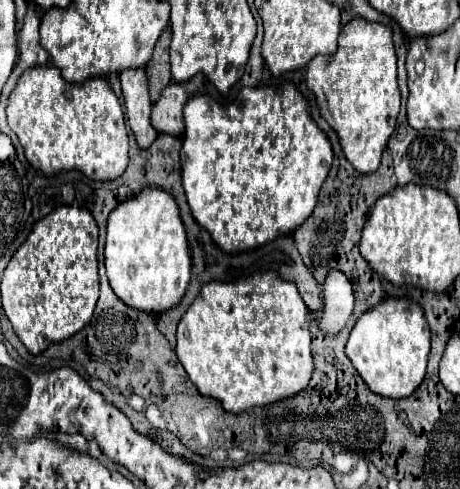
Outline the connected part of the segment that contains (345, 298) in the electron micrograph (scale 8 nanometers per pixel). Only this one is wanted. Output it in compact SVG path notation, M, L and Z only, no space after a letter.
M331 270L325 280L325 294L323 294L323 310L321 310L321 322L325 334L337 334L347 318L353 312L353 284L337 270Z

